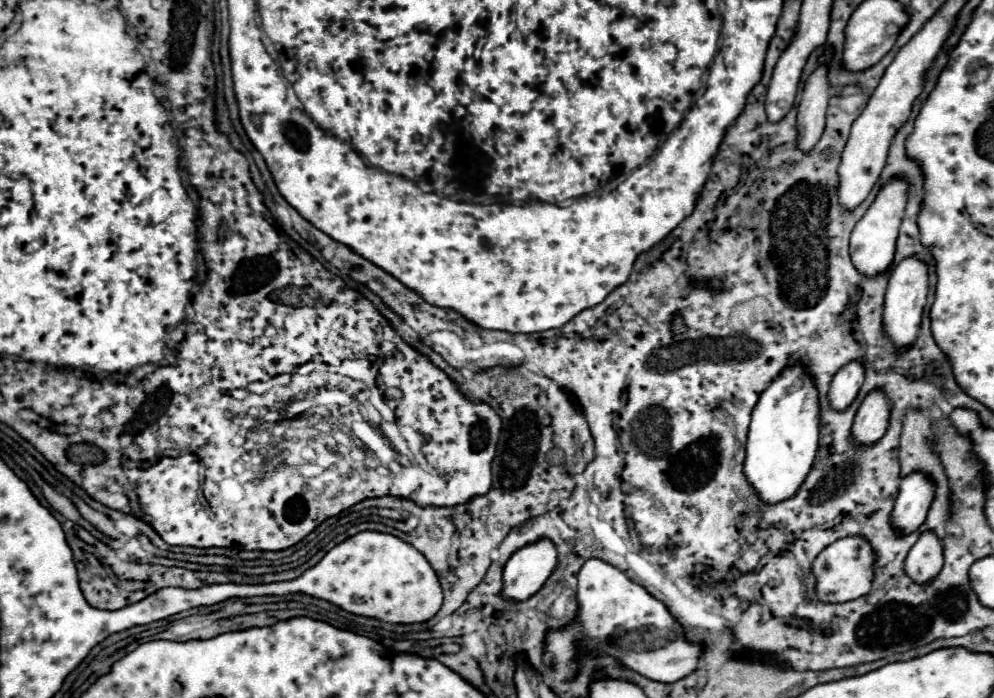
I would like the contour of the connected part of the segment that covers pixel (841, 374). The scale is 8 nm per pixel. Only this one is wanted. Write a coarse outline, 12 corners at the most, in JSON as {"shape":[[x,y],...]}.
{"shape":[[860,361],[846,363],[832,379],[830,403],[846,409],[864,383]]}

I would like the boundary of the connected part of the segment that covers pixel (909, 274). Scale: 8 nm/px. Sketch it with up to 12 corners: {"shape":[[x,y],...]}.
{"shape":[[928,263],[890,271],[884,331],[900,349],[918,335]]}

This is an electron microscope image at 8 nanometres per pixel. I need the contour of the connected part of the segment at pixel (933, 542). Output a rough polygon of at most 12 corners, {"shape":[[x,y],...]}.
{"shape":[[922,531],[906,557],[916,583],[934,579],[942,565],[942,543]]}

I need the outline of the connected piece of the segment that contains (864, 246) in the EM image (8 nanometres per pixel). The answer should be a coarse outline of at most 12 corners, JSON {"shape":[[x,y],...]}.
{"shape":[[890,179],[856,223],[850,255],[860,273],[890,269],[908,183]]}

